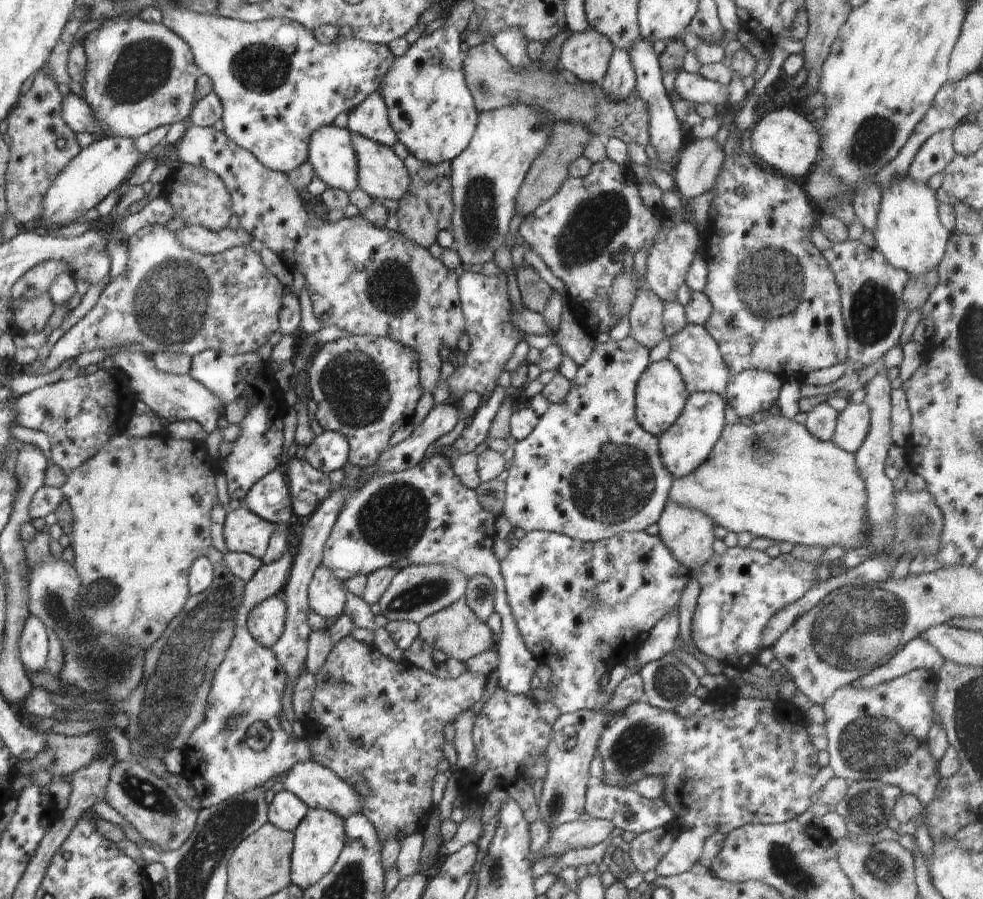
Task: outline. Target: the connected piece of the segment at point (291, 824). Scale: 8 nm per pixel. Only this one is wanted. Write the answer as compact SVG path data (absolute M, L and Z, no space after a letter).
M283 790L276 793L268 804L267 821L283 831L293 832L303 821L308 809L305 802Z

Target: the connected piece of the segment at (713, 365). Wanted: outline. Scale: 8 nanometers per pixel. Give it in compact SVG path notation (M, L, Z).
M686 323L671 340L671 352L667 358L676 365L686 388L691 392L713 392L725 399L725 388L731 372L725 365L717 342L703 325Z

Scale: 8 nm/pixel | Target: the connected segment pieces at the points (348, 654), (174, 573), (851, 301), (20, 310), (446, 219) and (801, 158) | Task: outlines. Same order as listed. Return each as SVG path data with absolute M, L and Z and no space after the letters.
M351 634L342 638L340 642L337 642L332 647L330 654L326 657L324 666L319 668L314 676L316 690L314 691L311 707L307 712L306 720L308 720L312 726L318 726L318 728L322 730L322 734L321 736L310 736L311 760L333 770L345 783L353 785L354 790L355 786L360 781L364 781L369 785L371 790L369 797L362 797L358 793L361 802L361 813L368 818L371 823L373 823L382 844L390 839L401 842L407 836L410 836L415 832L422 833L431 817L431 810L433 809L431 786L434 779L439 777L436 765L440 762L440 758L444 756L444 726L446 726L448 722L454 722L455 718L458 717L460 713L468 711L475 702L479 702L479 700L483 698L487 677L480 675L479 673L471 673L467 671L463 672L456 679L437 677L433 674L428 674L425 670L422 670L422 668L418 668L406 660L392 660L391 658L384 656L376 648L374 643L366 644L362 641L358 641L354 639Z
M165 431L158 432L146 438L136 438L127 435L126 432L115 434L106 446L99 450L94 457L86 460L80 468L67 476L66 482L61 486L61 491L65 499L70 503L73 514L73 529L70 536L70 544L75 552L74 568L78 571L82 580L81 592L77 598L78 609L76 612L84 616L84 621L88 626L94 627L98 631L114 635L121 641L138 645L146 650L163 633L166 625L177 614L182 612L186 604L189 592L189 568L191 564L202 556L207 556L206 550L213 546L211 537L211 510L217 502L216 476L220 471L217 460L210 456L205 442L174 439Z
M859 240L833 243L821 253L839 286L841 313L848 335L848 361L867 366L880 360L899 344L902 326L910 312L903 301L903 290L910 274L894 268L877 247L870 248Z
M48 293L36 298L12 300L13 326L18 326L18 333L41 333L46 326L55 303Z
M409 154L403 160L407 168L410 182L407 191L399 198L398 229L396 232L404 234L406 238L417 245L429 248L437 242L436 237L441 230L450 230L453 202L451 201L451 163L446 161L438 165L421 162L414 155Z
M780 107L766 112L753 127L750 153L766 162L768 170L796 180L799 176L810 173L818 164L821 139L817 123L811 116L803 116L790 108Z

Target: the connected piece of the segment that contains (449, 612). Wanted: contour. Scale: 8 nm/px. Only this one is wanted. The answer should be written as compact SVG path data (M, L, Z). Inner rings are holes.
M465 597L421 620L419 622L419 637L428 646L442 650L448 658L457 658L462 663L477 654L494 649L496 644L493 632L472 612Z

